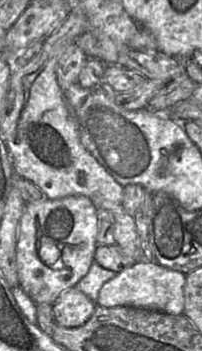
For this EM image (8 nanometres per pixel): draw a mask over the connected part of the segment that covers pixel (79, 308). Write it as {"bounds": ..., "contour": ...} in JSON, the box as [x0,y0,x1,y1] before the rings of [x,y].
{"bounds":[53,287,97,328],"contour":[[[77,287],[63,292],[53,304],[55,324],[66,328],[84,325],[92,316],[97,304]]]}

